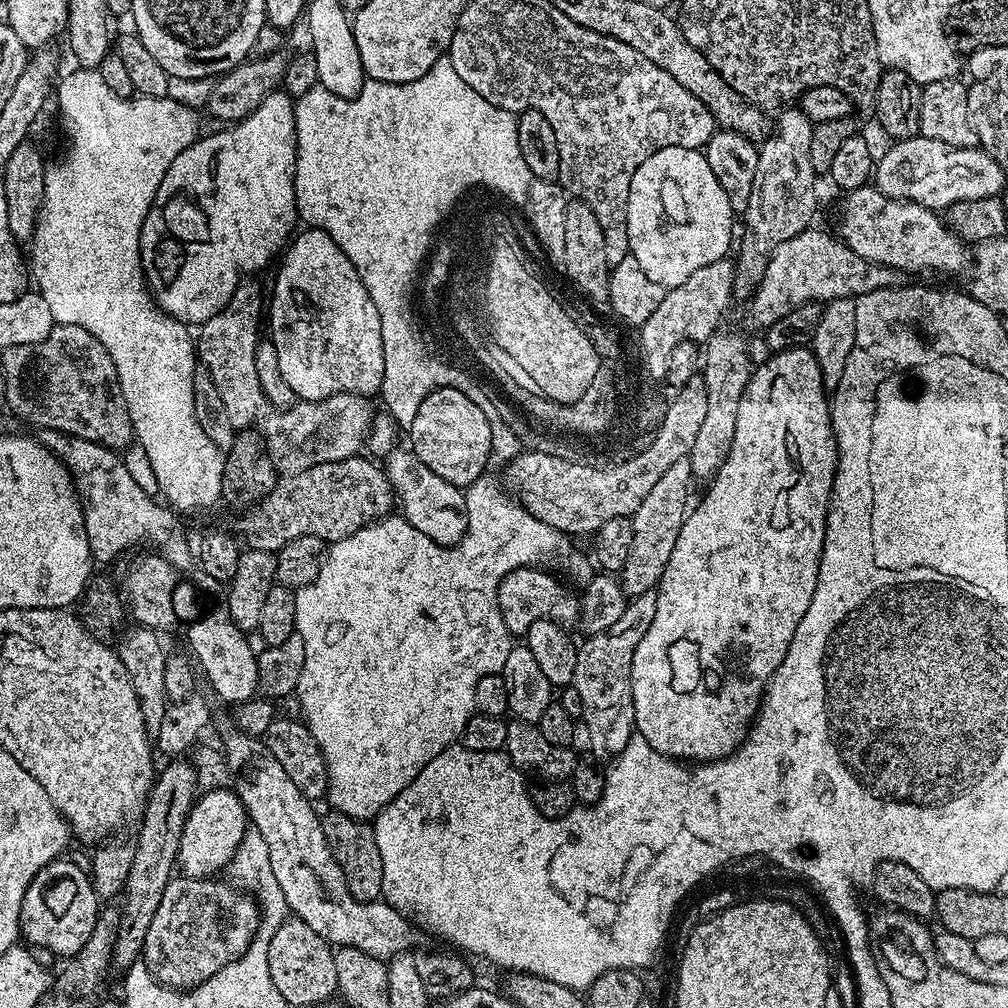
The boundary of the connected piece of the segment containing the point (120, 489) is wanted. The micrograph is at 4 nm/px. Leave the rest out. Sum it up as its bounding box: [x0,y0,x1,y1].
[38,428,194,569]

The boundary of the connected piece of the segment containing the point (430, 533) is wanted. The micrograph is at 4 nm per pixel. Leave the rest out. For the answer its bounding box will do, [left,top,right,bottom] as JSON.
[384,448,468,547]

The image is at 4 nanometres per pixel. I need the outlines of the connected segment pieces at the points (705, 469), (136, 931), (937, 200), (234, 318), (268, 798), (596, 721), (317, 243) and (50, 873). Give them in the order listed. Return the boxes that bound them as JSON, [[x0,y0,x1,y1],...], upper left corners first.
[[688,334,754,481],[112,758,198,970],[874,135,1006,210],[195,279,262,426],[224,726,426,962],[572,591,655,758],[266,227,384,401],[20,859,102,958]]

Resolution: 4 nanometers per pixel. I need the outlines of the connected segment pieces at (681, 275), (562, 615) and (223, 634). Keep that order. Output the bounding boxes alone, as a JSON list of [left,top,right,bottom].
[[628,146,734,290],[498,566,581,638],[186,607,260,706]]

